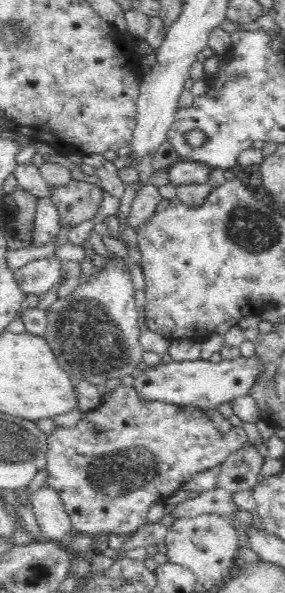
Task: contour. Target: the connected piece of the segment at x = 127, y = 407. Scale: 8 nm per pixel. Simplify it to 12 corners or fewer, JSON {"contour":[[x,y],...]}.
{"contour":[[102,387],[47,434],[43,485],[76,532],[150,505],[256,446],[199,407]]}

